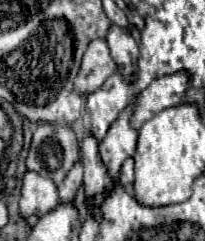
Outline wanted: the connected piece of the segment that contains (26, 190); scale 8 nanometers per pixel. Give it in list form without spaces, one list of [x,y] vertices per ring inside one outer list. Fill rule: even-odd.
[[[28,171],[24,175],[22,189],[20,189],[20,215],[22,217],[30,217],[30,215],[42,217],[44,213],[52,213],[52,209],[56,209],[56,205],[58,205],[58,191],[56,191],[54,181],[46,179],[34,171]]]

